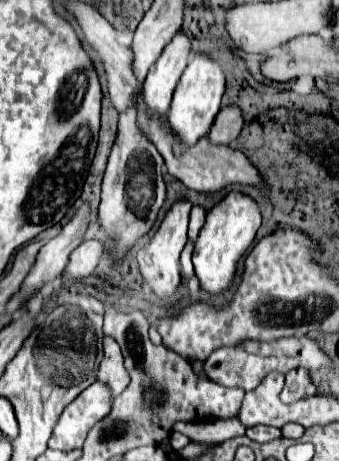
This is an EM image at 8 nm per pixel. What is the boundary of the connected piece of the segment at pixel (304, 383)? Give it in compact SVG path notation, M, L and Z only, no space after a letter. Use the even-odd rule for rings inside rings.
M294 369L286 375L286 385L280 393L280 399L284 403L294 403L298 399L304 399L308 393L308 385L312 385L312 379L310 379L310 373L306 369Z

